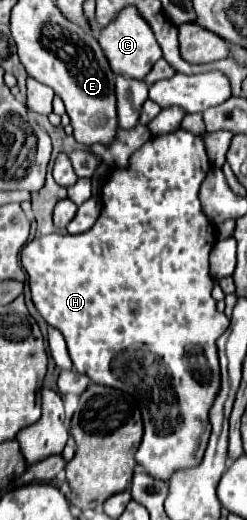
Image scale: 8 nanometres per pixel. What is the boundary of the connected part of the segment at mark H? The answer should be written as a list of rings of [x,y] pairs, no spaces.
[[[176,130],[172,134],[150,138],[146,144],[142,144],[140,150],[136,150],[132,154],[126,168],[114,168],[110,172],[110,178],[106,178],[106,182],[102,184],[102,210],[100,210],[96,224],[90,230],[86,230],[82,234],[74,234],[74,236],[72,234],[40,236],[40,238],[30,240],[22,248],[22,268],[28,274],[32,302],[36,306],[36,310],[40,312],[40,316],[50,326],[54,326],[62,332],[62,336],[68,344],[68,352],[74,362],[74,368],[80,374],[86,374],[96,384],[128,392],[130,396],[136,398],[140,414],[142,414],[142,422],[144,422],[144,438],[136,452],[136,462],[144,472],[148,472],[150,476],[154,476],[158,480],[170,480],[174,470],[196,466],[200,462],[206,442],[208,442],[208,436],[210,436],[208,410],[210,410],[214,396],[218,394],[218,388],[220,388],[220,366],[218,366],[216,340],[222,334],[222,330],[228,328],[230,320],[218,312],[216,300],[210,296],[214,280],[208,274],[208,254],[216,242],[216,230],[206,220],[206,216],[200,208],[200,200],[198,200],[198,190],[200,190],[200,184],[206,178],[208,170],[210,170],[210,162],[208,162],[204,142],[200,136],[194,136],[186,130]]]

